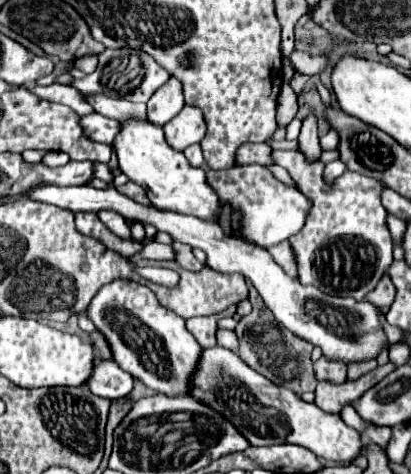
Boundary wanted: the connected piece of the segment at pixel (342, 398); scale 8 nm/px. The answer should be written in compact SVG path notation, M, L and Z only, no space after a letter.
M387 363L387 365L379 365L377 369L373 369L371 373L361 375L359 379L351 381L343 381L343 383L333 383L333 381L321 381L317 385L317 397L315 397L315 405L325 409L327 413L339 413L343 405L351 403L353 399L361 397L361 393L365 393L365 389L373 387L377 381L381 381L385 375L389 375L389 371L395 369L395 363Z

